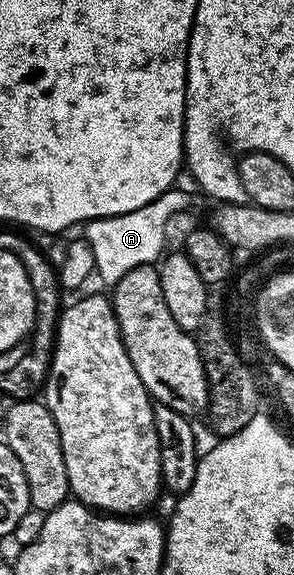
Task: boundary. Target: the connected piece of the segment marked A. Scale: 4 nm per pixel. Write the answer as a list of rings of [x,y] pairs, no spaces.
[[[177,190],[164,191],[158,199],[143,205],[143,209],[131,209],[131,213],[91,219],[84,224],[83,237],[95,253],[95,275],[98,280],[101,278],[106,285],[112,285],[127,277],[131,269],[156,264],[162,258],[166,250],[165,234],[169,231],[169,218],[185,207],[185,195]]]

